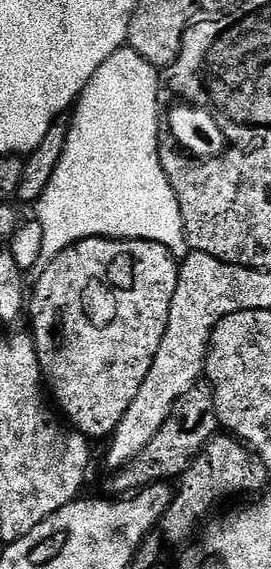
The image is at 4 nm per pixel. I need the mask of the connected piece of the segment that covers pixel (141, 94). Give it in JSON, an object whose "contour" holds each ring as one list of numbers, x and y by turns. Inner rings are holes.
{"contour":[[129,46,117,49,105,58,105,62,101,62,101,66,97,66,97,74,93,74,73,105,65,154,61,154,61,162,57,162,53,179,49,186,45,186,45,194,41,194,37,205,39,232,43,237,39,240,39,257,29,268,32,281,45,274,49,262,53,262,57,254,94,236,109,240,148,240,151,244,165,246,176,258,188,255,181,206,177,202,177,194,173,194,173,186,169,186,169,178,159,157,159,84,161,88,160,69,145,62,145,58]]}

